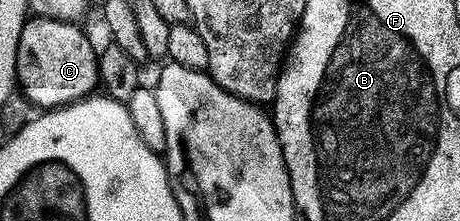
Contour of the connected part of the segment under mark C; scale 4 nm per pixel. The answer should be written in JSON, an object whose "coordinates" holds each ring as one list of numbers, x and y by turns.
{"coordinates":[[45,17,27,18,18,42,16,83,20,88,21,94,25,95,35,108,53,109,56,107,67,107,69,103,76,103,79,99,87,98,99,86,99,52,96,50,96,47,94,51,89,37,80,28,81,26,78,23,65,23,59,19,48,19]]}

